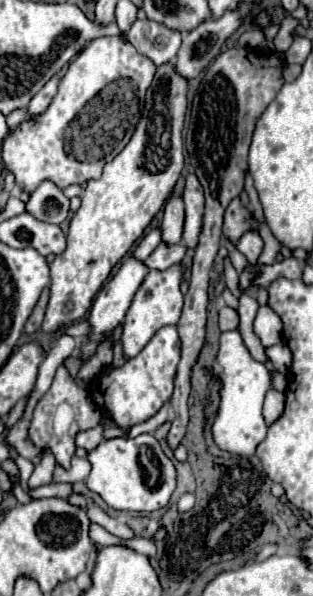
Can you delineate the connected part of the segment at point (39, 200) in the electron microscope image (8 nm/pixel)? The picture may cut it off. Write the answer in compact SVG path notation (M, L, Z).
M44 180L26 202L26 212L46 224L62 224L68 216L68 198L50 180Z

